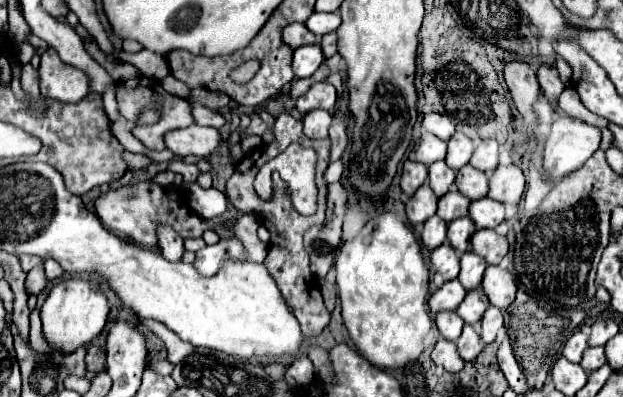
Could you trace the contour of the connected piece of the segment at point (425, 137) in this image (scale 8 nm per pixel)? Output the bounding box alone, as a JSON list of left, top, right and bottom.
[408,132,446,166]

